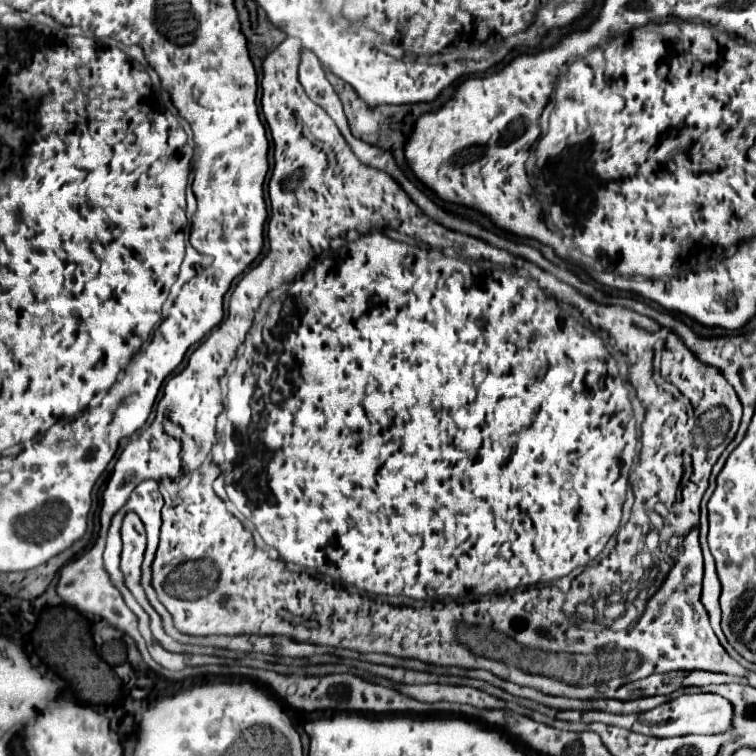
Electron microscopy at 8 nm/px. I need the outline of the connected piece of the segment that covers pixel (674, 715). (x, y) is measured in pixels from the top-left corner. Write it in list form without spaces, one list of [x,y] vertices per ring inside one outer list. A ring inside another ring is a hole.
[[[682,694],[662,706],[656,706],[642,714],[630,716],[614,716],[602,712],[584,712],[582,722],[604,722],[612,726],[620,726],[644,736],[686,736],[686,734],[720,734],[734,728],[734,706],[722,698],[720,694]]]

